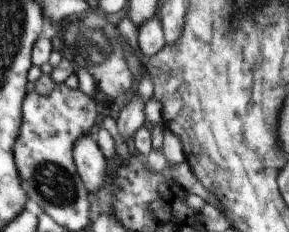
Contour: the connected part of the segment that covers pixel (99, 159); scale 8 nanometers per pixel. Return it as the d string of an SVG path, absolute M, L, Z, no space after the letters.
M83 135L74 148L75 165L87 189L94 195L103 187L106 173L106 157L92 135Z

